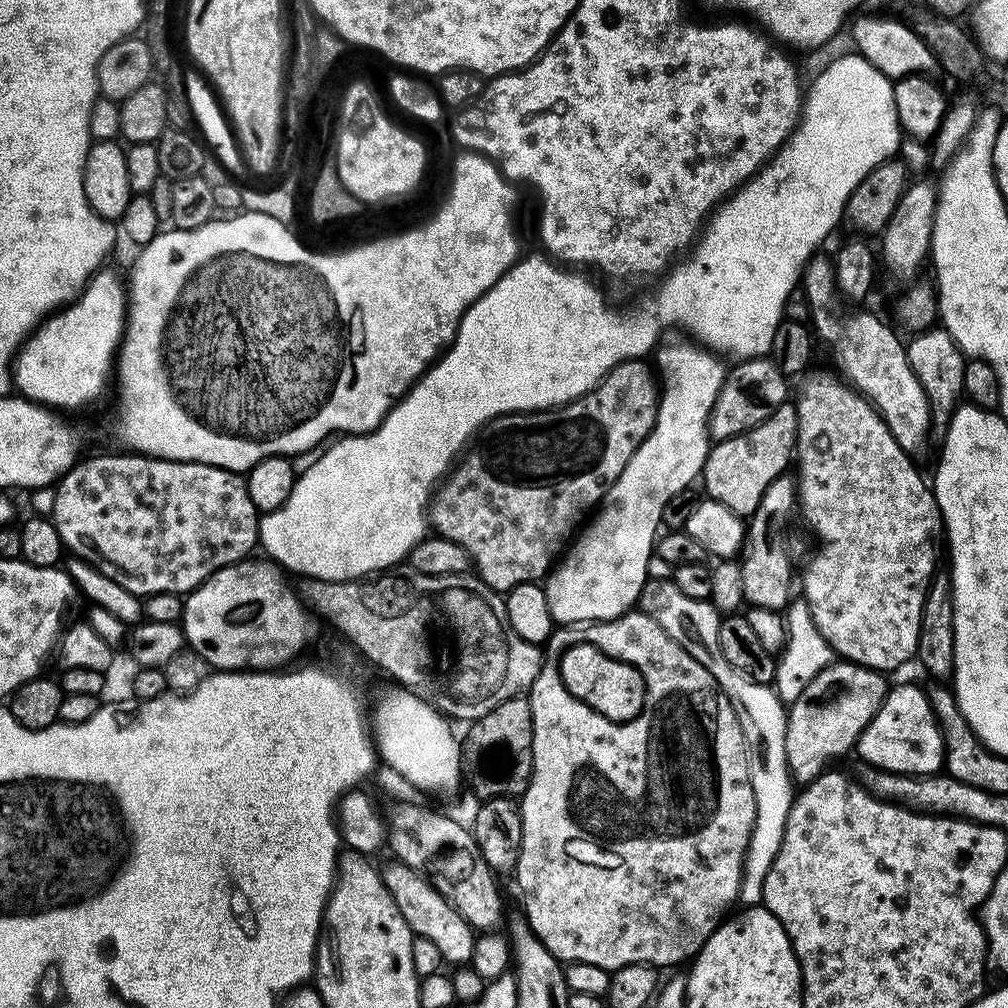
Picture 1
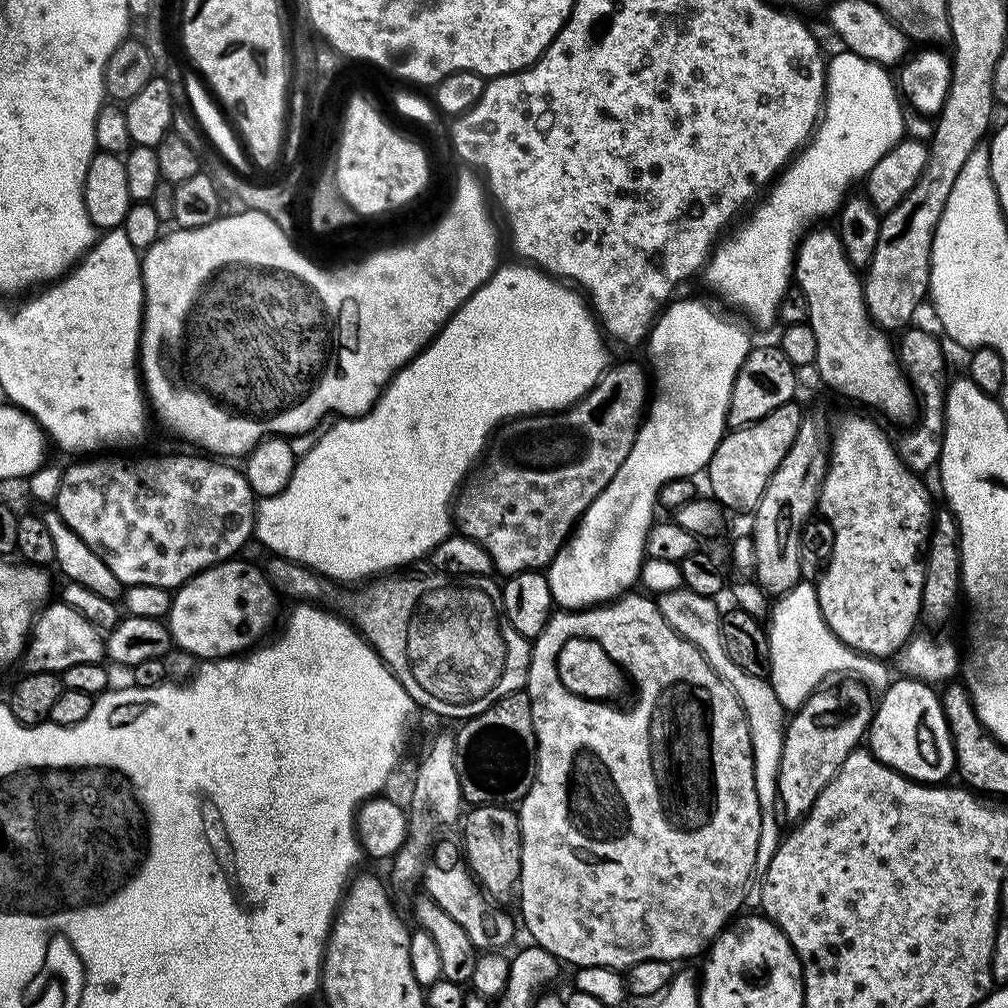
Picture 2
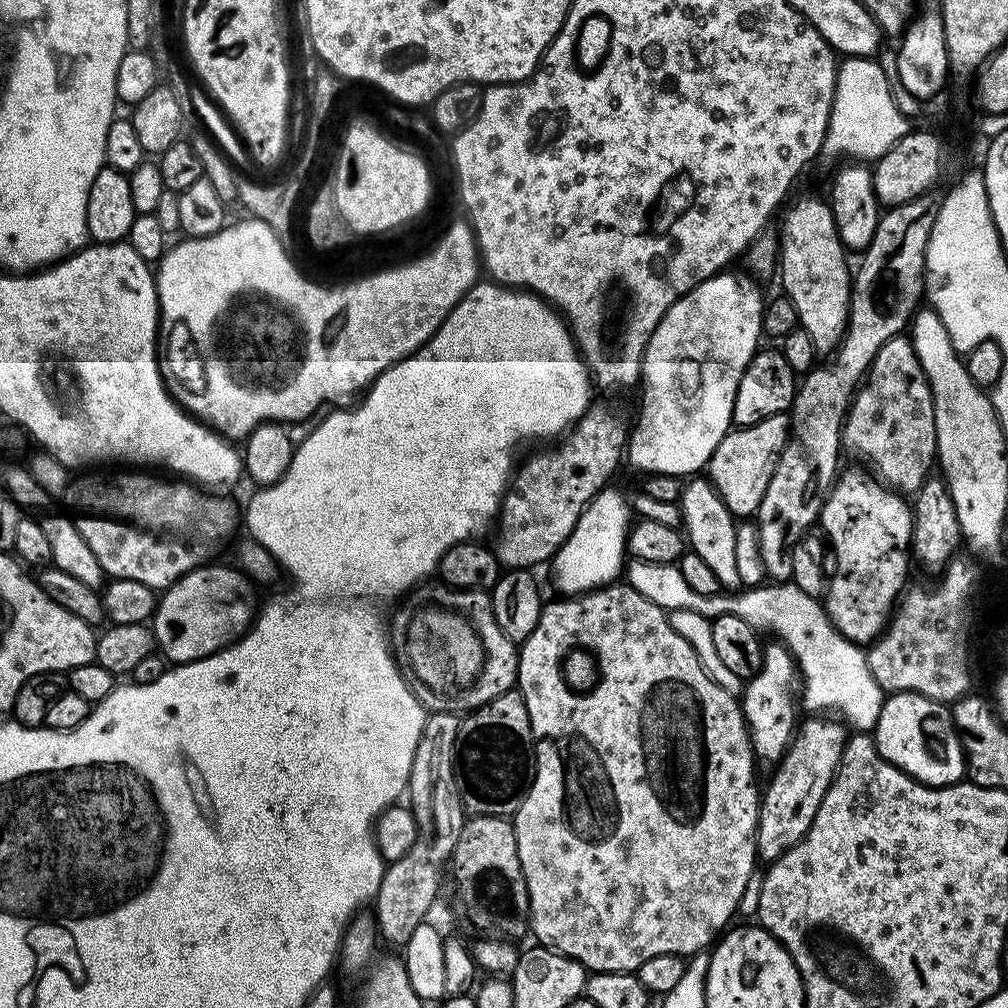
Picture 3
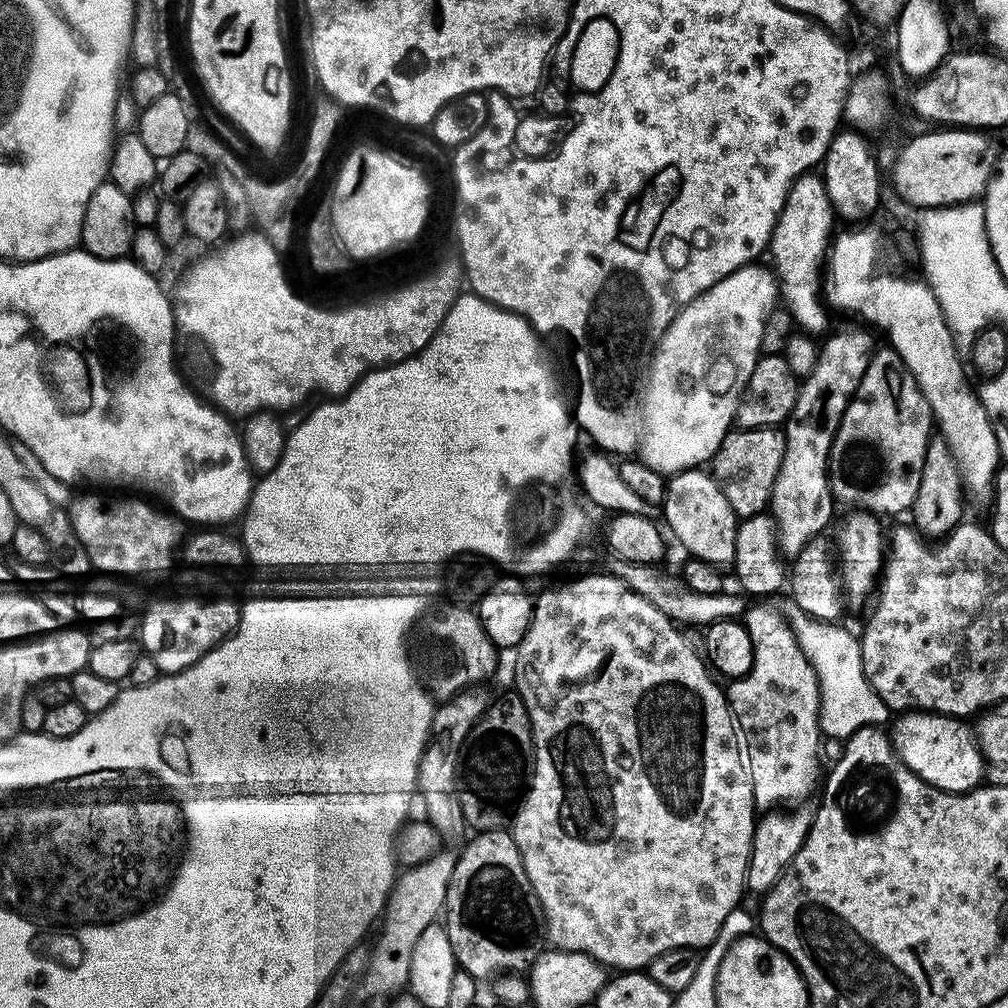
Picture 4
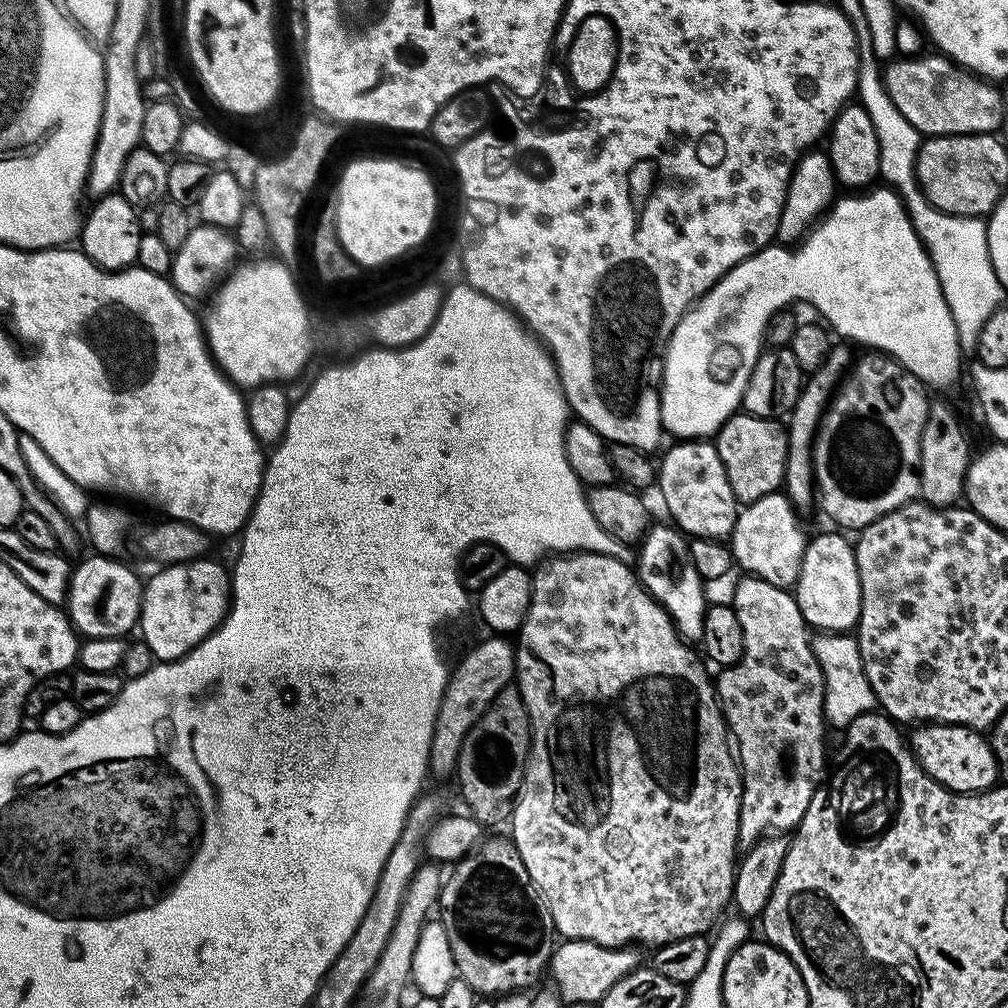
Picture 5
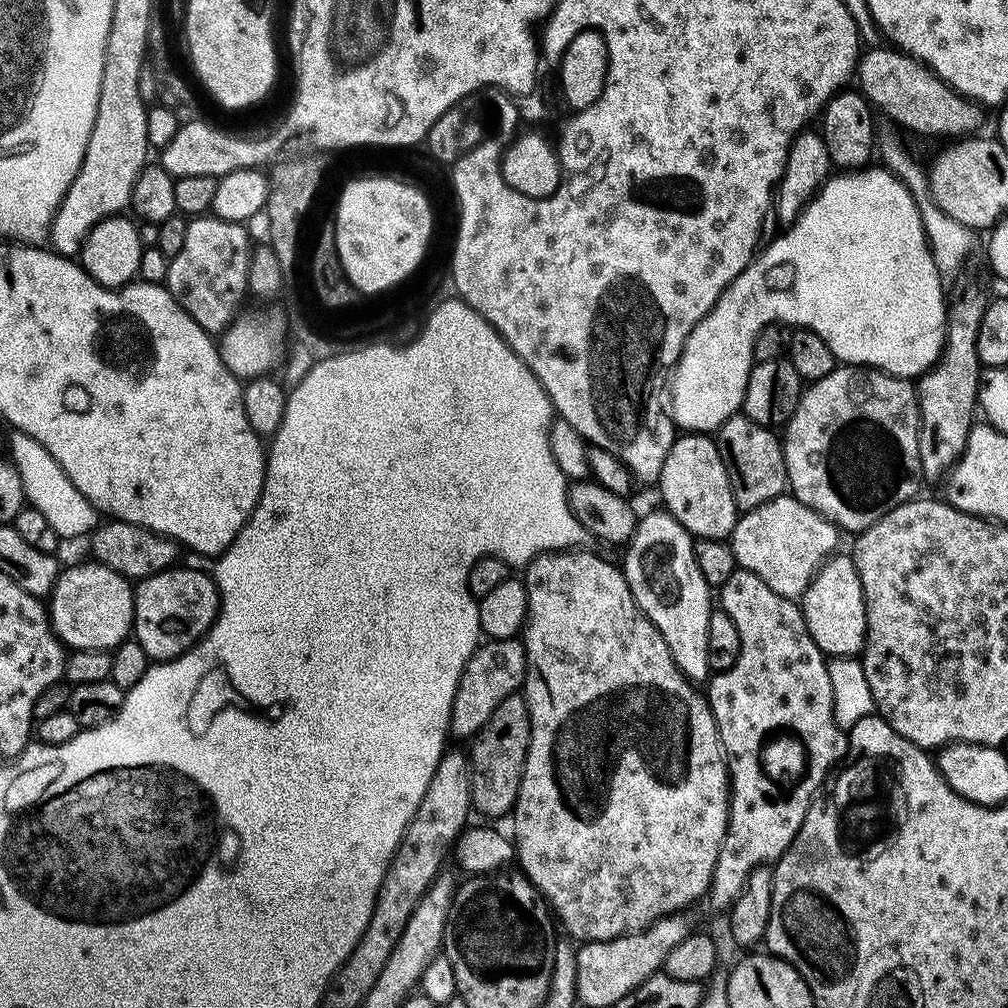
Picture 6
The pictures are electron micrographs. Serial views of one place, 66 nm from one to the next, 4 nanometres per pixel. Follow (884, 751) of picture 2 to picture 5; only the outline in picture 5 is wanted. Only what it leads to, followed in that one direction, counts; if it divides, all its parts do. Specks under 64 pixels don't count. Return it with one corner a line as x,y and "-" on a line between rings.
930,724
917,727
910,736
910,747
917,762
938,781
943,788
952,792
975,794
987,792
998,784
996,756
992,753
991,743
984,740
979,731
964,728
961,724

